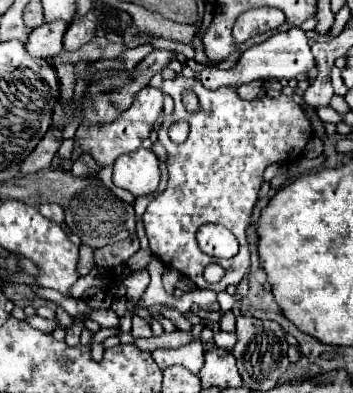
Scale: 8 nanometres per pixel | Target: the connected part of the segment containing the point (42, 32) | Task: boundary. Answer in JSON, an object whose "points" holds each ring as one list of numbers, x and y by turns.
{"points":[[64,21,44,23,30,31,30,37,24,47,34,57,52,59,62,51,62,37,64,37,66,29,68,29,68,23,64,23]]}

